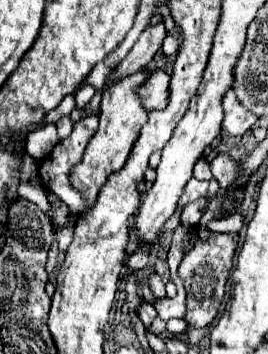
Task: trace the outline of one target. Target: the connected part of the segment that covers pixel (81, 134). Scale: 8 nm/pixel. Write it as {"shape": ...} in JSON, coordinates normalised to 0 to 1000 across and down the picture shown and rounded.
{"shape":[[[321,331],[299,336],[276,353],[276,370],[261,387],[209,404],[209,415],[149,455],[149,506],[157,523],[216,551],[261,590],[299,590],[306,556],[261,528],[254,494],[284,455],[299,455],[299,438],[313,438],[313,421],[343,381],[358,376],[366,331]]]}

